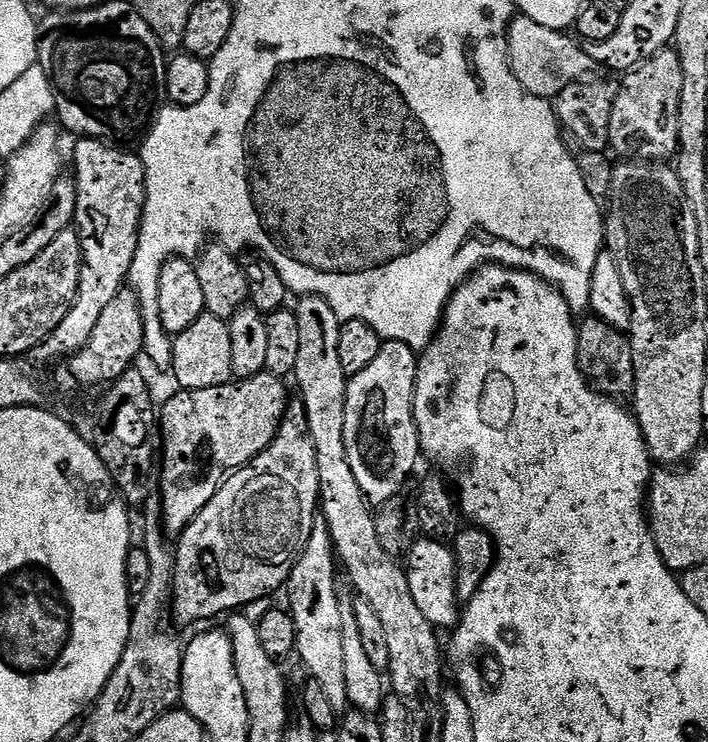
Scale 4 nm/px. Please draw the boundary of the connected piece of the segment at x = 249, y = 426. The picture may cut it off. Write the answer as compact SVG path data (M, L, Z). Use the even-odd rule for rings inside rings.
M263 371L259 372L254 378L249 380L241 380L239 383L229 382L222 386L214 386L206 390L198 390L197 392L190 392L187 390L177 391L177 396L172 396L164 404L164 409L159 409L158 412L158 436L164 439L164 481L160 484L158 495L162 501L162 523L169 533L179 534L187 528L188 523L199 514L206 506L206 502L210 502L210 498L214 498L214 494L220 489L220 485L224 483L226 477L235 472L238 468L243 468L244 465L249 464L255 456L260 452L264 452L270 446L270 442L275 438L280 424L284 420L284 414L288 410L290 403L290 395L288 396L288 388L284 385L285 381L274 375L273 372Z

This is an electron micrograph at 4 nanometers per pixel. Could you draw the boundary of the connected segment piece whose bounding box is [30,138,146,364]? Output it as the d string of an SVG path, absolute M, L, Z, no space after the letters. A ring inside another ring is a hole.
M80 138L75 141L76 153L72 160L76 163L74 179L76 182L76 219L74 227L80 236L82 246L82 274L78 282L78 294L76 303L62 318L59 324L37 348L32 349L31 359L41 360L48 364L51 360L67 358L81 348L82 345L94 334L94 326L98 318L102 318L102 310L106 310L106 305L110 303L110 298L114 298L125 287L128 275L134 262L134 254L138 250L138 238L140 237L140 219L144 217L144 203L146 202L146 186L144 185L144 161L139 155L136 156L124 146L117 146L112 142L103 140L89 140Z

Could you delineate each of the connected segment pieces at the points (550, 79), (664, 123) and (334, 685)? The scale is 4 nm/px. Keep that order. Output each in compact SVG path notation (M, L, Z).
M523 14L513 19L508 27L508 57L514 78L522 82L527 92L541 96L543 100L552 100L562 94L566 86L593 75L594 61L587 47L579 39L569 36L546 26L538 26L538 22Z
M671 47L663 48L648 60L623 73L619 81L616 101L610 114L610 134L608 142L611 151L617 152L620 158L644 157L653 162L663 161L677 151L680 131L678 130L678 108L682 98L682 62Z
M317 522L312 531L312 536L308 539L308 544L301 552L296 563L292 565L292 572L288 575L287 589L289 594L289 604L287 611L291 612L296 627L296 651L295 655L300 656L304 663L304 668L309 673L311 679L322 686L326 693L326 699L330 701L330 706L338 714L344 714L349 711L350 705L348 695L346 694L346 670L344 669L342 646L342 610L340 609L342 597L336 593L336 568L338 572L338 561L336 550L332 547L332 536L328 533L328 525L323 522Z

